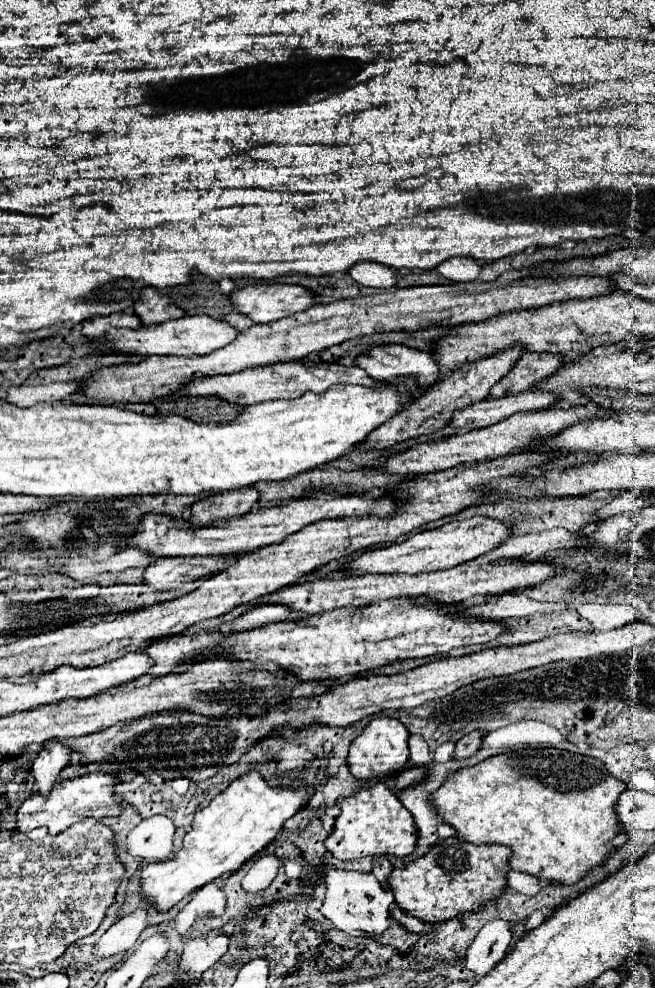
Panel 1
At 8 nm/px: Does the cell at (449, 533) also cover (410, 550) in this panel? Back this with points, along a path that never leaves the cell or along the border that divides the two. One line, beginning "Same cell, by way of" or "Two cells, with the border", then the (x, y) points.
Same cell, by way of (409, 549)

